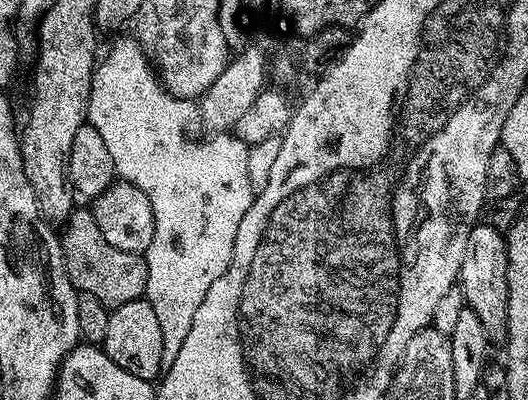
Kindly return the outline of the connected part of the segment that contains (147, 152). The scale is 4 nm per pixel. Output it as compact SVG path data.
M136 38L121 39L109 51L109 56L102 58L96 64L93 73L93 84L89 90L89 109L87 112L87 123L98 131L99 136L103 137L103 142L110 153L110 159L113 162L113 170L124 182L137 186L139 190L150 199L151 209L154 210L154 237L151 243L143 252L143 258L147 265L147 285L145 286L144 298L148 299L151 309L155 309L155 318L159 320L159 330L163 332L163 361L162 368L169 367L171 361L175 361L175 356L179 354L179 348L183 346L183 340L187 337L187 332L191 330L191 321L195 321L195 312L199 310L199 305L203 305L203 297L207 297L207 289L227 273L231 265L233 256L233 242L235 233L239 233L239 221L247 217L247 209L251 209L255 194L251 189L250 174L247 173L247 157L249 147L243 140L237 139L233 133L214 134L206 138L206 143L189 143L188 139L181 135L185 131L185 126L189 123L190 104L184 99L178 99L171 94L164 83L161 82L150 58L145 54L141 44Z

